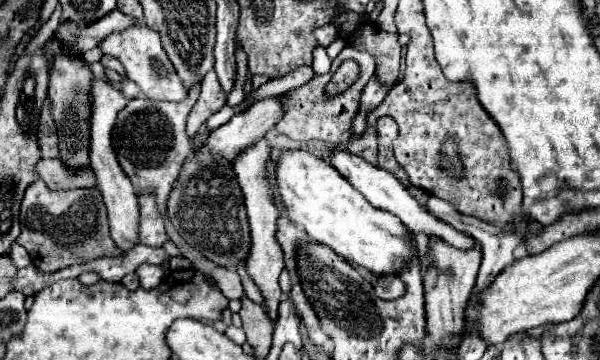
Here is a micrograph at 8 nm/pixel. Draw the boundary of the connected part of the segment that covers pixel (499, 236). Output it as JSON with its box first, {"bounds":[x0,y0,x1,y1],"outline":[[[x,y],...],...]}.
{"bounds":[429,197,527,291],"outline":[[[429,197],[429,209],[435,213],[435,217],[443,217],[449,225],[453,225],[455,229],[459,229],[459,231],[465,231],[467,235],[471,235],[471,237],[475,237],[479,243],[481,243],[481,249],[483,249],[483,261],[481,261],[481,269],[479,269],[479,275],[477,275],[477,285],[475,285],[475,289],[477,291],[481,291],[481,289],[485,289],[491,281],[493,281],[493,277],[499,273],[499,271],[503,271],[507,265],[511,265],[513,263],[513,249],[517,247],[517,233],[523,233],[525,229],[527,229],[527,225],[525,225],[525,219],[519,219],[519,223],[515,223],[515,227],[495,227],[495,225],[491,225],[491,223],[487,223],[487,221],[479,221],[477,217],[471,217],[471,215],[459,215],[455,209],[453,209],[453,205],[451,203],[447,203],[447,201],[443,201],[443,199],[437,199],[437,197]]]}

